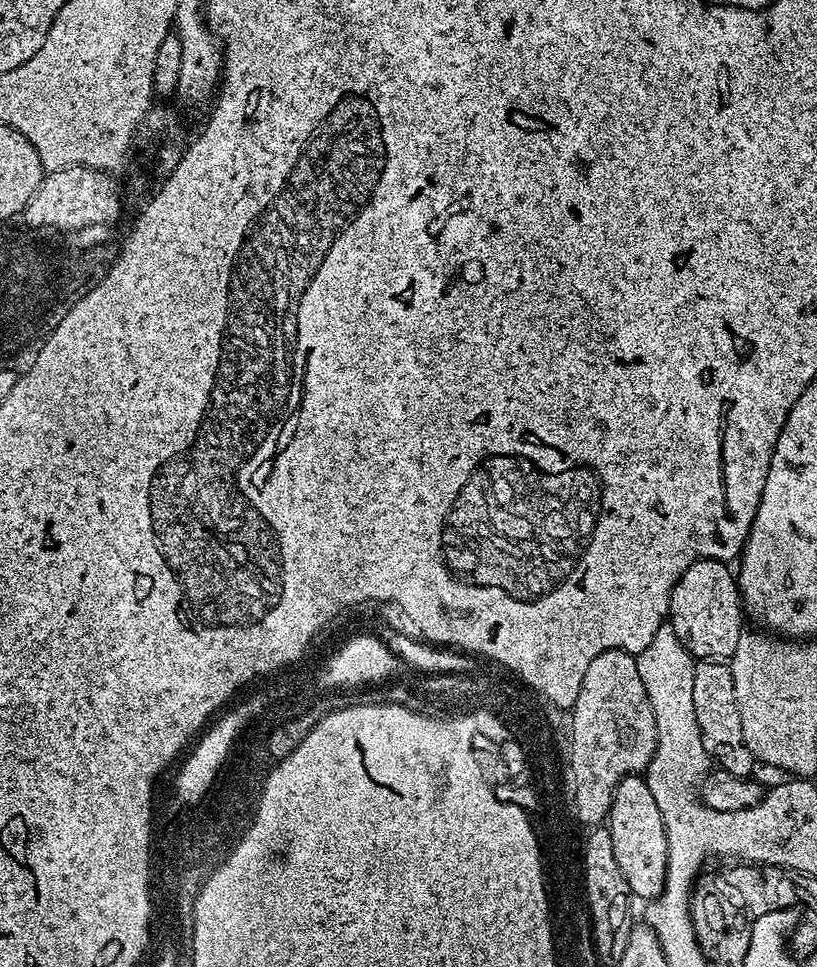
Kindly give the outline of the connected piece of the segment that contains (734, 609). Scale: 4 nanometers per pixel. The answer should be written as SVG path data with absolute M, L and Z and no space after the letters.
M696 560L680 575L678 582L668 595L667 623L672 625L674 634L680 640L683 636L740 636L742 635L742 605L736 587L734 572L723 560Z

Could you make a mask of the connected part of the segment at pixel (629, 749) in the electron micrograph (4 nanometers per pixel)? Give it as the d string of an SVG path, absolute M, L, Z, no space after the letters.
M617 648L598 654L582 678L582 686L576 695L572 716L572 741L568 744L568 766L566 765L569 791L577 800L577 811L584 817L586 826L600 826L605 823L612 805L612 795L616 793L618 782L624 776L643 773L656 751L656 728L652 722L652 712L648 709L648 695L638 678L636 656L631 652L619 652Z

